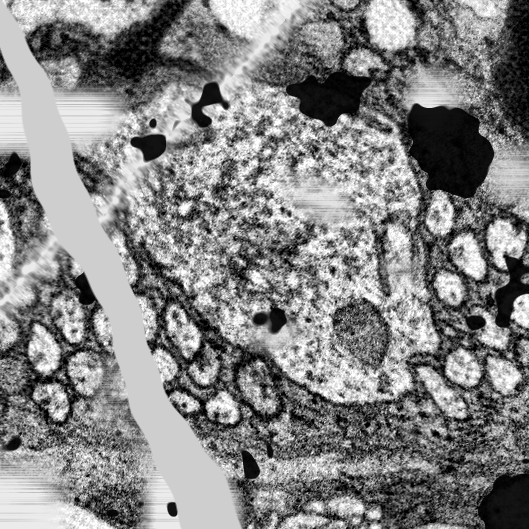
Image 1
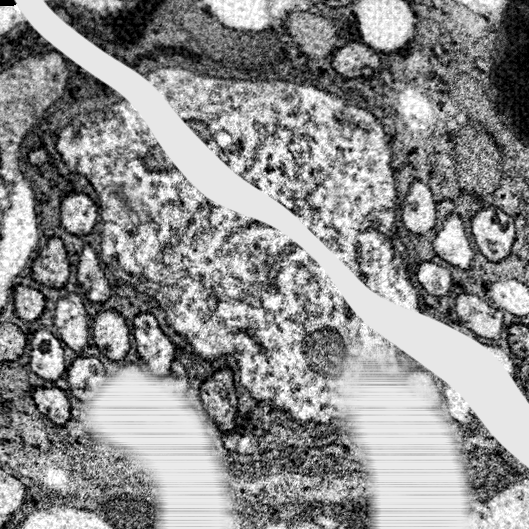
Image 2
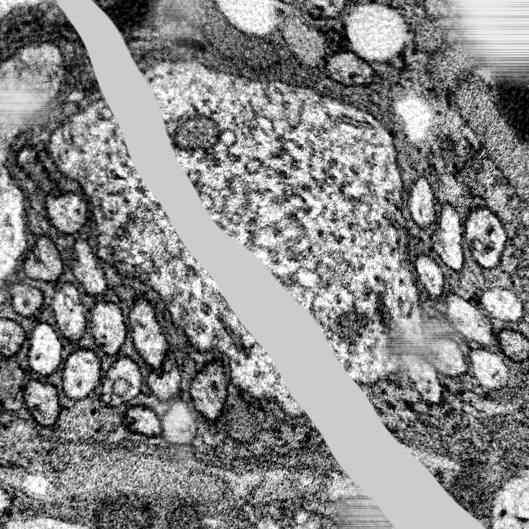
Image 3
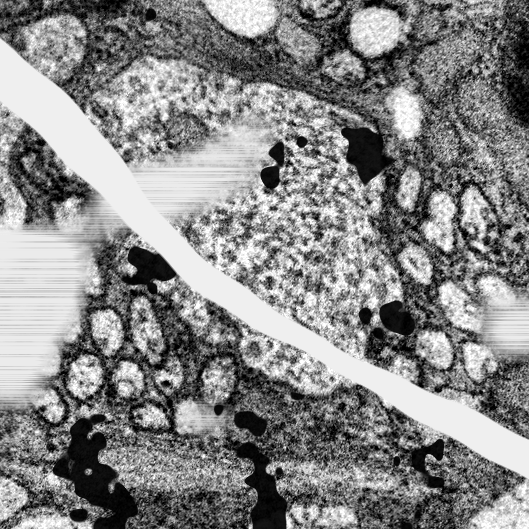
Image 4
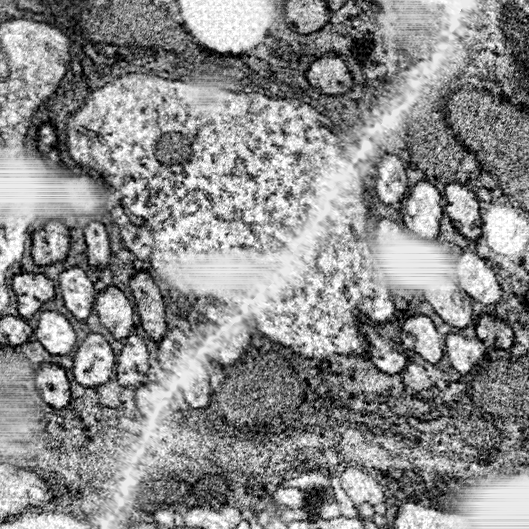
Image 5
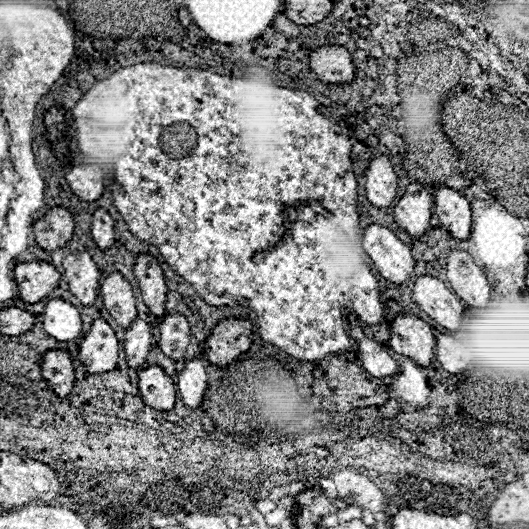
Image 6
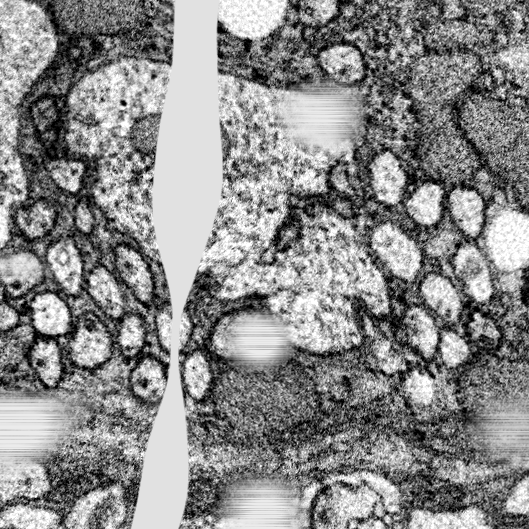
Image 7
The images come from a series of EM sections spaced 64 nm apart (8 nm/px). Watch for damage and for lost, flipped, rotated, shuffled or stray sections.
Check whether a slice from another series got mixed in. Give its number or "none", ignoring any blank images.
none

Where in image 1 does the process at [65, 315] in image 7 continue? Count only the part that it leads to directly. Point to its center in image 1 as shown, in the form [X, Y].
[44, 351]

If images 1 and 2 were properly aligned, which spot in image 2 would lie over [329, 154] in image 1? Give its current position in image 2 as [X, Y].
[311, 160]

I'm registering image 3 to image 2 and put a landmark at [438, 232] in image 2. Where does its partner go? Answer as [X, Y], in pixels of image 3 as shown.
[440, 236]

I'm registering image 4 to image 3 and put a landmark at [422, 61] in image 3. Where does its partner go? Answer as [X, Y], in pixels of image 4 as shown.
[420, 55]

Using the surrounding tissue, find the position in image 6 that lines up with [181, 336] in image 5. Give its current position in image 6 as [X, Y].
[183, 326]

